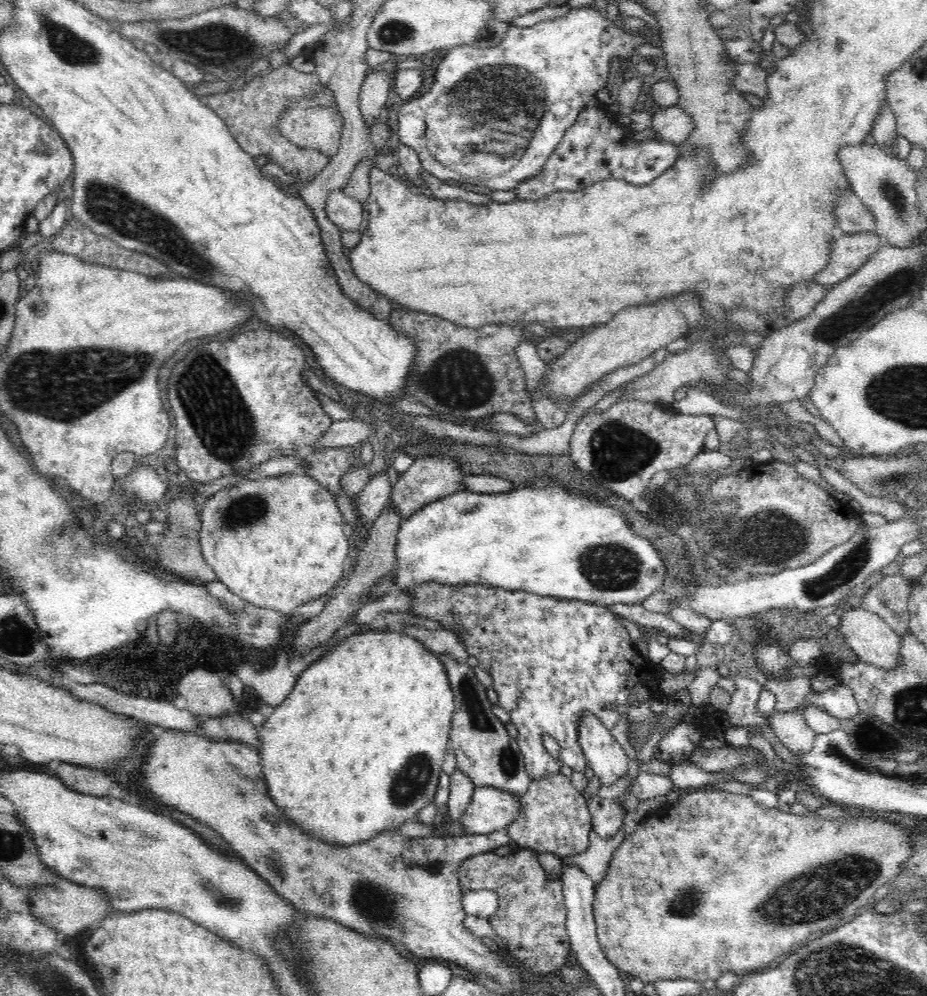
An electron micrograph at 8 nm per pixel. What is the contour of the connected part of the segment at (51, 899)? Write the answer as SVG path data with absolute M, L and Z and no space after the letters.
M61 879L48 886L34 886L29 894L31 910L36 917L46 921L56 932L62 932L65 936L74 936L89 931L90 924L100 920L113 912L109 896L104 889L96 887L84 887L68 879Z

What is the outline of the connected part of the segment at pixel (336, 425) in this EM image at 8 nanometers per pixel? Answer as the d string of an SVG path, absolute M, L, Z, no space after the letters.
M355 418L336 420L336 422L332 422L328 432L322 436L322 439L314 447L318 447L318 449L324 447L351 447L358 444L358 442L365 443L374 428L367 420L357 420Z

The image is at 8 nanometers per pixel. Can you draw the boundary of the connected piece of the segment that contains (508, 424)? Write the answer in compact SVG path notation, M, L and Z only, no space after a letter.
M492 413L492 416L484 416L484 418L466 419L464 425L478 431L514 435L520 437L520 439L533 438L537 436L538 430L545 430L544 426L538 421L529 424L529 422L523 422L512 413Z

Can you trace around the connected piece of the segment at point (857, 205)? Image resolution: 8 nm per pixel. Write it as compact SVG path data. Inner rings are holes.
M852 192L838 194L834 215L836 215L836 228L830 232L833 233L834 238L844 233L858 234L858 232L875 232L876 230L876 217L870 214L870 209Z

